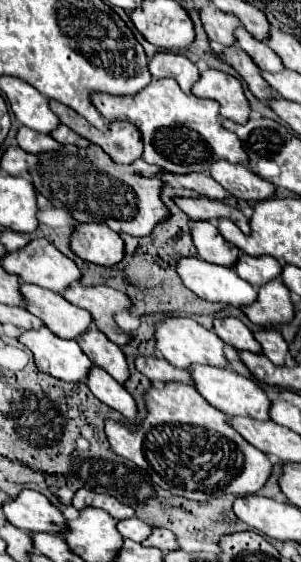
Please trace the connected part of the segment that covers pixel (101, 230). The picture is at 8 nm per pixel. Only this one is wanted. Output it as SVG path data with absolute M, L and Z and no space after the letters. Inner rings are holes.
M78 223L70 233L70 249L82 261L104 267L124 257L124 241L106 223Z

